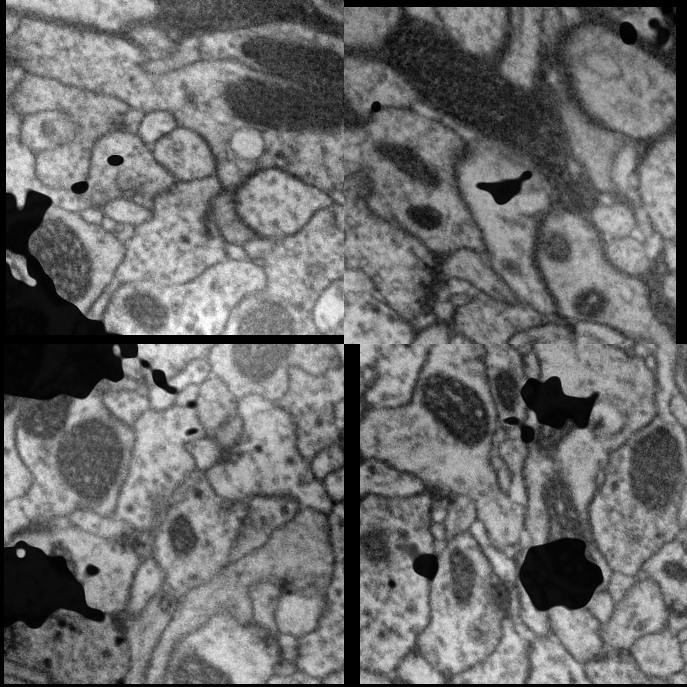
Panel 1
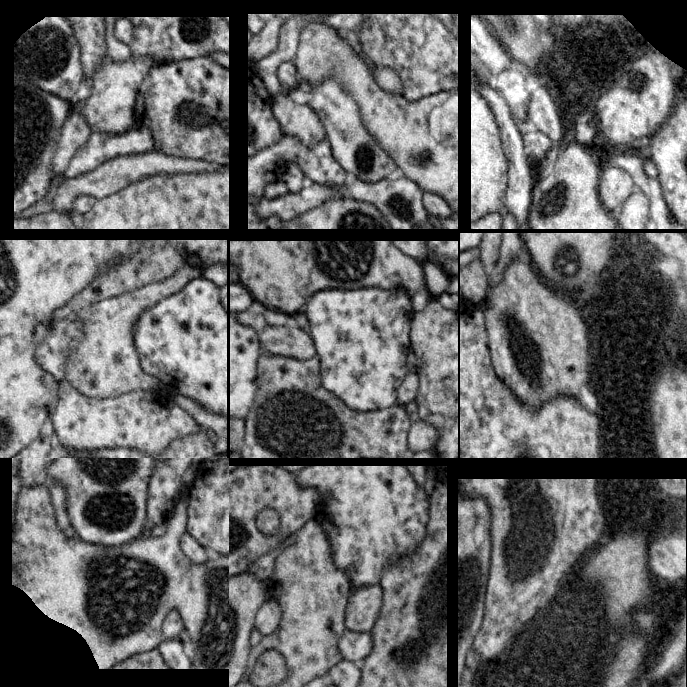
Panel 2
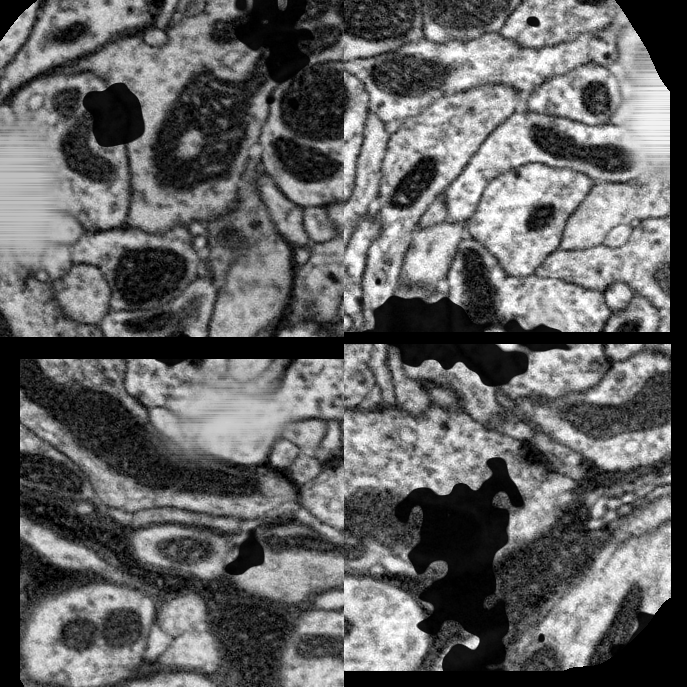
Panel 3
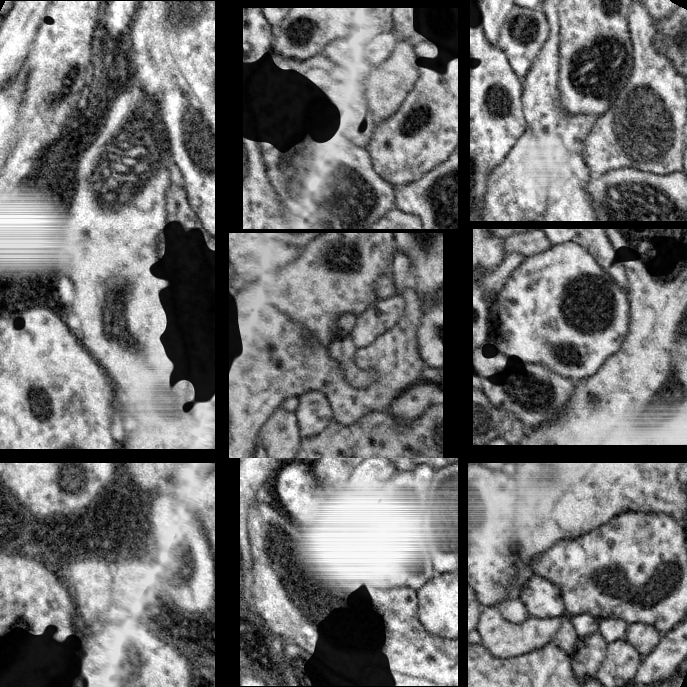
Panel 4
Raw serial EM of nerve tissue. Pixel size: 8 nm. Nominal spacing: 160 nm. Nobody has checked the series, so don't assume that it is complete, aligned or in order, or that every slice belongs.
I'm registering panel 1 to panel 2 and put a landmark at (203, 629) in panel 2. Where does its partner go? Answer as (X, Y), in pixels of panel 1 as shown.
(18, 260)

